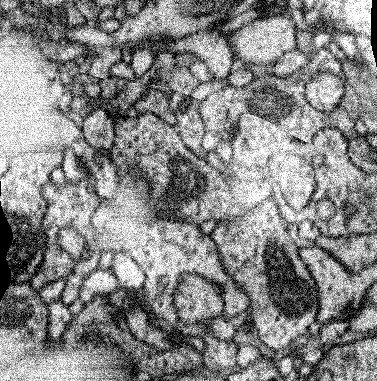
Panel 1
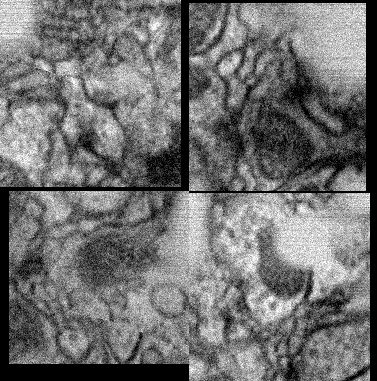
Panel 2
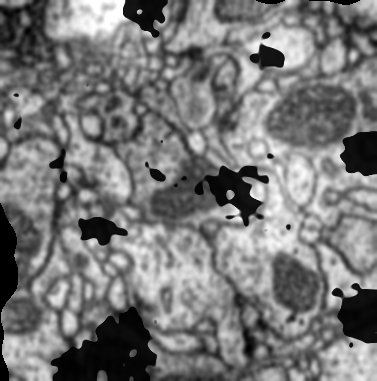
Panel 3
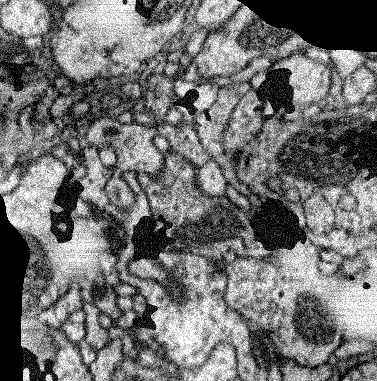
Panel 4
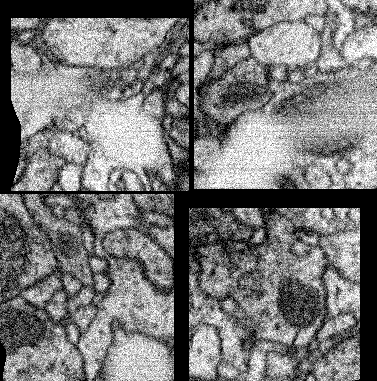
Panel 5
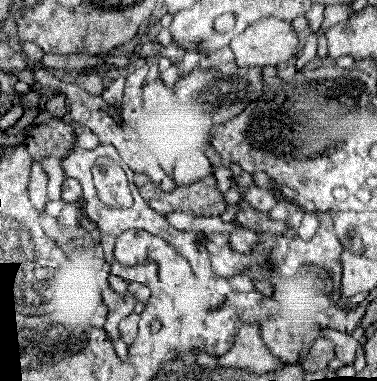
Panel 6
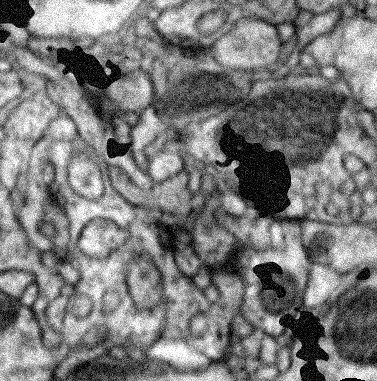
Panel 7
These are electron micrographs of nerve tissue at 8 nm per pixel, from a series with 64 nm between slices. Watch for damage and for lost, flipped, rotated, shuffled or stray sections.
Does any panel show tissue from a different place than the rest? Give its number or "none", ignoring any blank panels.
none

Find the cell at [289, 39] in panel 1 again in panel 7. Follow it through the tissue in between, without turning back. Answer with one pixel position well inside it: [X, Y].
[251, 44]

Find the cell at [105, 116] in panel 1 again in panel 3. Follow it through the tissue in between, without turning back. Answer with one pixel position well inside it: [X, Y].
[92, 126]

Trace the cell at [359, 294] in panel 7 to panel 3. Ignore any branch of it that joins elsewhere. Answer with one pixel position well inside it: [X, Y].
[354, 361]

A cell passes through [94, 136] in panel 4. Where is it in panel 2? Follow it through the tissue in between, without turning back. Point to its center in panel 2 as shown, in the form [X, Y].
[93, 57]

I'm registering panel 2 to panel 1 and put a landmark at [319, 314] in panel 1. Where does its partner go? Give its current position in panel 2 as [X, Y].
[309, 295]

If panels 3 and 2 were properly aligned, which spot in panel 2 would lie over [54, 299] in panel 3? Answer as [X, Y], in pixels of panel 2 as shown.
[225, 70]

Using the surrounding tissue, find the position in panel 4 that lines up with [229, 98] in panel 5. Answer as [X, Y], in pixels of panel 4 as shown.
[232, 131]

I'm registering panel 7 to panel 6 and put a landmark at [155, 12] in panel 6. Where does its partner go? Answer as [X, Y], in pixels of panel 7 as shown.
[144, 4]

